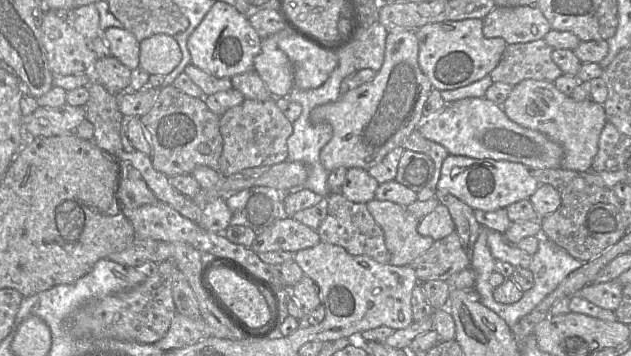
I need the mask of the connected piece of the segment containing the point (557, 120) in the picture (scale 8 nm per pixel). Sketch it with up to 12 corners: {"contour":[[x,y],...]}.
{"contour":[[553,82],[514,85],[502,109],[562,146],[561,168],[592,171],[603,105]]}

